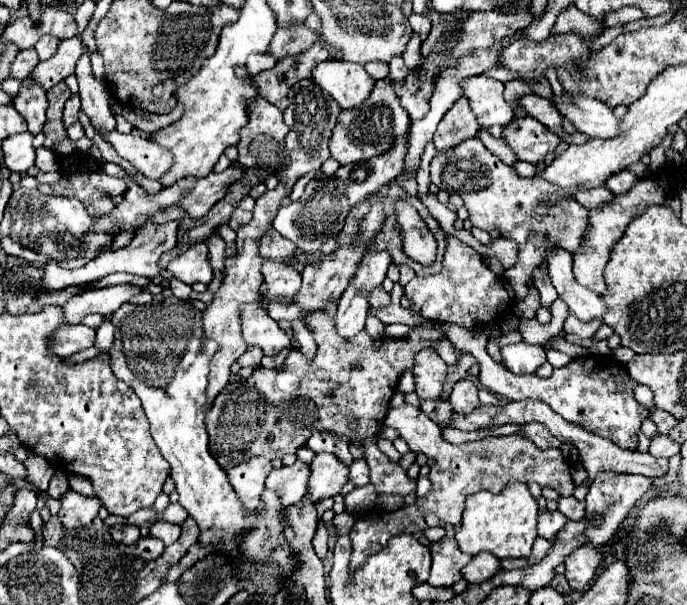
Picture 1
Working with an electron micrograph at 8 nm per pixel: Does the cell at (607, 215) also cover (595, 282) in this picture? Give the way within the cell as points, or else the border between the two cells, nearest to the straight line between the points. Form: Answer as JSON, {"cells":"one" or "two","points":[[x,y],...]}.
{"cells":"one","points":[[602,250]]}

